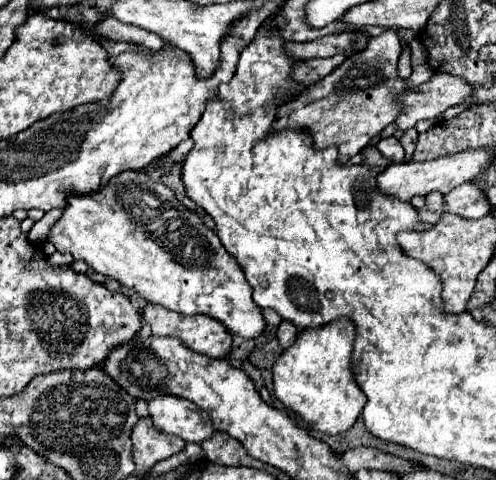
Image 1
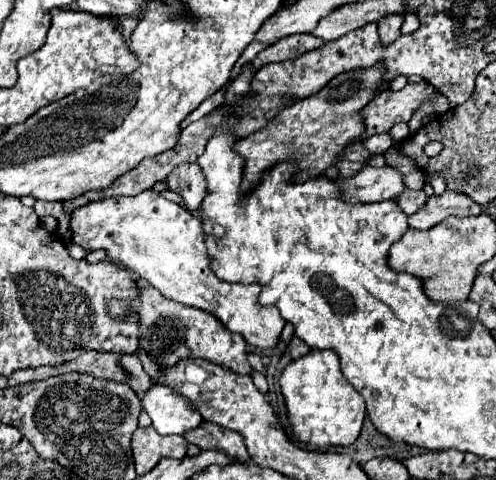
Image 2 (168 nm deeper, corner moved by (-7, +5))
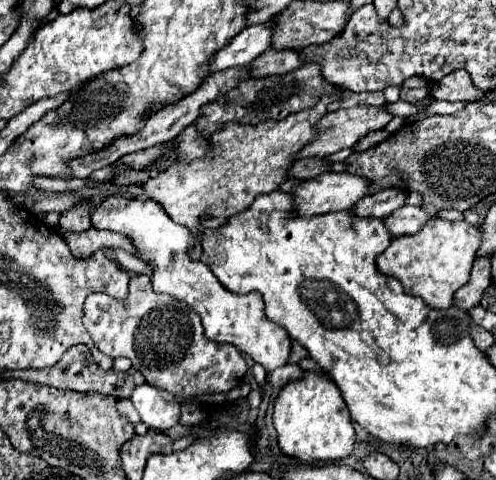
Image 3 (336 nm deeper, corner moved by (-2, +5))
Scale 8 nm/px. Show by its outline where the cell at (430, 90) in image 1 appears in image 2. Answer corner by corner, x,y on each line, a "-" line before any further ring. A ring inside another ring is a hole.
408,83
400,91
386,89
378,93
366,107
362,107
360,115
364,119
364,135
360,141
376,135
376,133
386,133
394,123
408,123
412,113
434,93
436,89
426,83

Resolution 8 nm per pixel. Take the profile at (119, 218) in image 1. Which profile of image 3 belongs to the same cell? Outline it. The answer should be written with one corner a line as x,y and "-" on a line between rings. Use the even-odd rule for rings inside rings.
123,195
105,197
93,209
91,225
95,229
107,229
129,237
137,251
137,257
153,269
153,291
167,293
177,301
185,301
193,311
197,311
203,319
205,335
209,339
235,345
241,353
247,353
267,371
273,371
275,367
287,363
291,339
283,327
263,315
263,299
259,299
259,293
251,291
245,295
237,295
227,291
205,263
189,255
189,249
195,245
193,233
187,227
167,219
165,209
157,201
141,201

